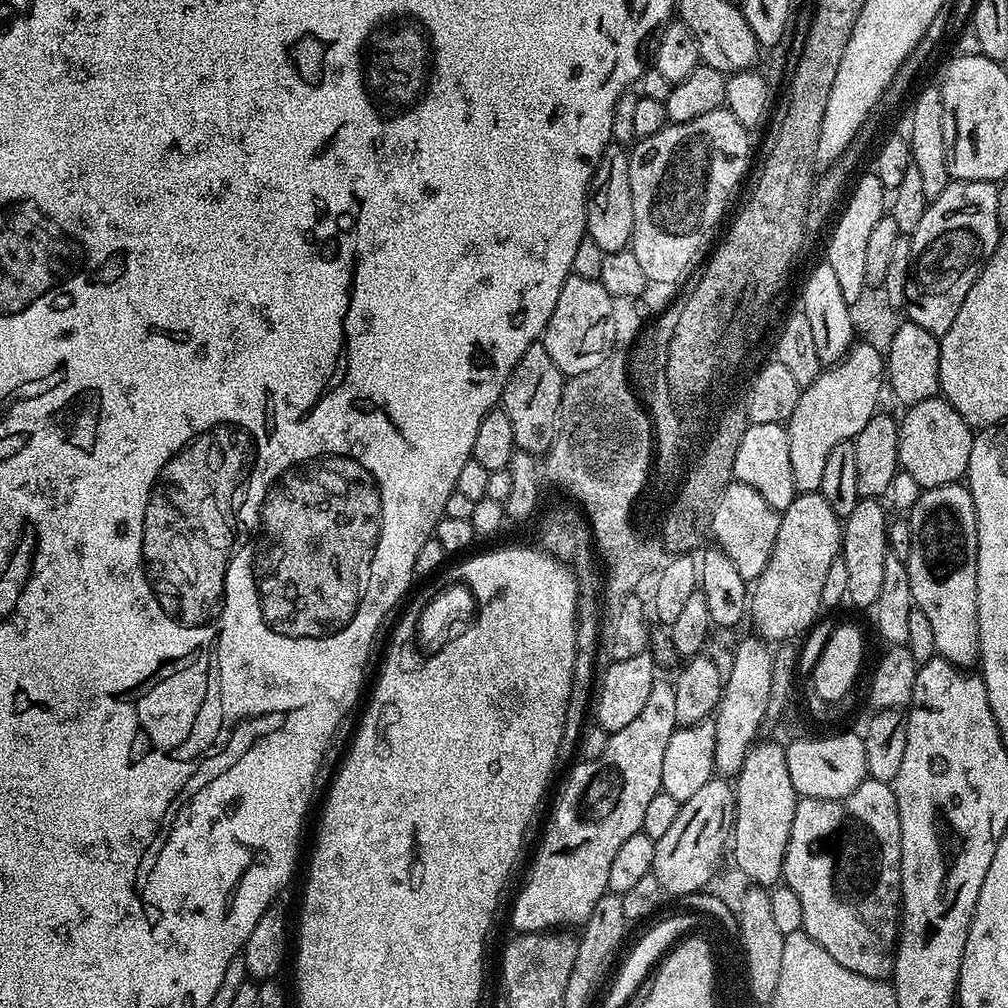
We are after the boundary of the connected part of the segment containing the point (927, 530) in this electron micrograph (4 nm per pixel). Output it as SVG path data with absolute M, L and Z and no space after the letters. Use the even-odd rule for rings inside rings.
M963 483L943 484L937 488L925 488L919 493L920 497L912 504L912 509L906 513L908 529L910 530L910 558L906 561L910 574L910 590L915 611L926 614L930 627L934 630L934 646L936 656L955 664L957 668L972 670L977 667L980 655L980 627L978 626L978 590L976 589L976 571L978 570L978 526L974 514L974 498L968 493Z

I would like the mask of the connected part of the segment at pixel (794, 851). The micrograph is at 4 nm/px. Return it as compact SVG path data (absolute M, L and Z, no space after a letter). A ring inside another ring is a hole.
M866 779L854 794L846 794L846 798L837 800L809 800L807 798L797 799L794 810L794 822L790 826L790 834L786 842L786 854L784 855L783 883L787 884L794 894L798 894L798 902L802 902L802 931L834 962L842 962L846 970L854 970L854 974L862 974L866 978L887 981L892 974L892 967L896 961L896 941L900 935L900 887L902 886L902 826L898 822L898 802L896 801L896 790L892 784L878 782L874 779Z

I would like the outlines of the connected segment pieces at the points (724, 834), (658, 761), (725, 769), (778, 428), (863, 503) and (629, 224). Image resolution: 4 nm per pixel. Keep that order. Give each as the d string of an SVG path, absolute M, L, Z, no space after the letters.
M724 778L706 782L702 790L681 803L678 818L674 818L670 831L656 840L651 870L651 875L658 878L669 897L687 898L709 887L721 867L720 859L726 856L735 814L736 794L733 785Z
M657 678L641 712L623 730L609 735L602 754L593 760L581 759L569 770L568 777L556 796L556 805L548 816L548 825L544 828L540 849L532 860L528 881L512 904L512 924L517 933L560 930L565 926L572 926L568 924L582 926L590 918L594 902L598 902L598 898L608 892L610 865L614 863L614 854L618 854L622 842L626 842L630 834L641 831L646 805L654 799L654 794L662 790L662 757L678 727L674 709L673 681Z
M759 638L744 640L732 652L732 669L727 669L726 679L720 689L720 704L714 713L714 762L721 777L732 778L746 762L746 754L754 746L760 724L765 723L766 706L770 697L772 652L769 645Z
M774 422L749 424L742 435L742 442L738 445L732 479L737 484L745 484L758 490L758 494L762 494L762 498L766 498L766 502L770 502L776 512L786 511L798 494L790 466L790 438L787 427Z
M861 498L858 506L854 506L849 516L842 520L842 539L840 550L842 558L846 562L848 575L848 591L846 600L850 605L857 604L861 610L871 608L878 598L878 593L882 591L882 565L886 563L886 558L890 554L888 551L888 526L890 516L884 513L884 508L879 499Z
M609 146L596 166L588 189L586 235L594 238L605 254L623 252L631 245L634 230L634 198L630 194L628 152L620 146Z

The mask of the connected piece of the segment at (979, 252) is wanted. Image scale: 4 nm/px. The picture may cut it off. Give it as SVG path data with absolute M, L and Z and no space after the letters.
M990 180L949 182L946 190L942 190L942 194L929 203L926 214L922 214L922 222L918 222L918 230L910 233L912 254L908 281L904 287L907 319L922 326L922 330L930 330L938 338L944 336L954 323L958 310L962 310L962 301L966 299L966 294L970 294L970 286L974 286L978 274L984 269L984 263L994 254L1001 235L997 185Z

